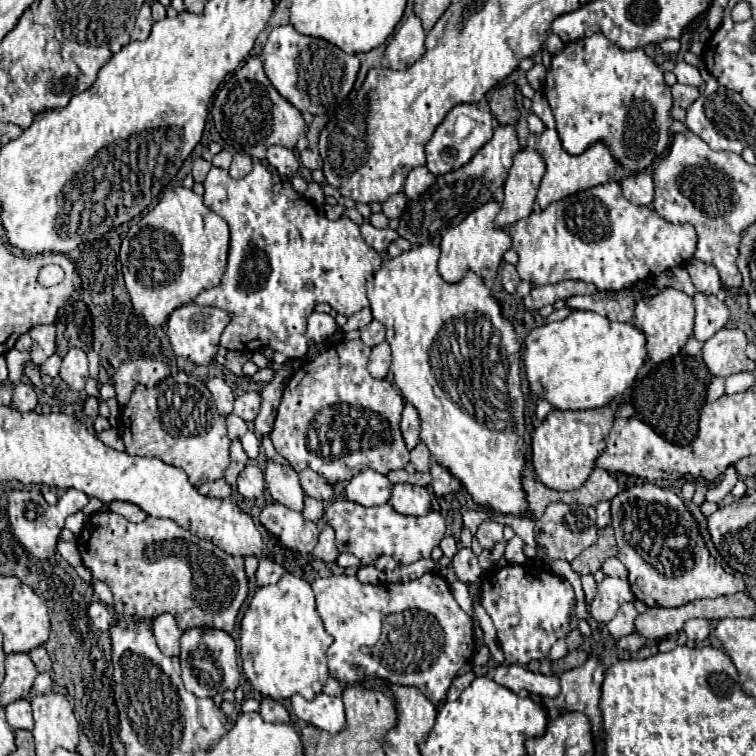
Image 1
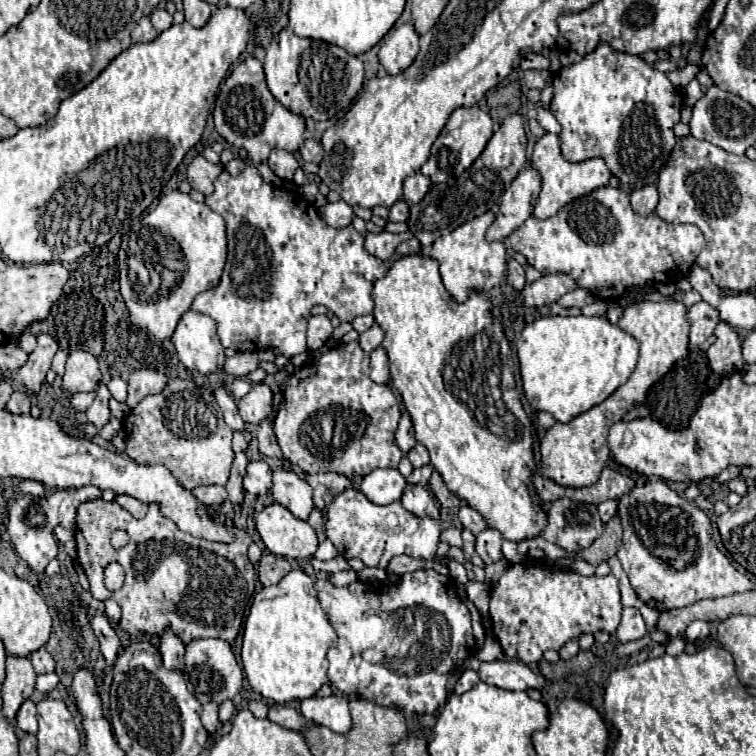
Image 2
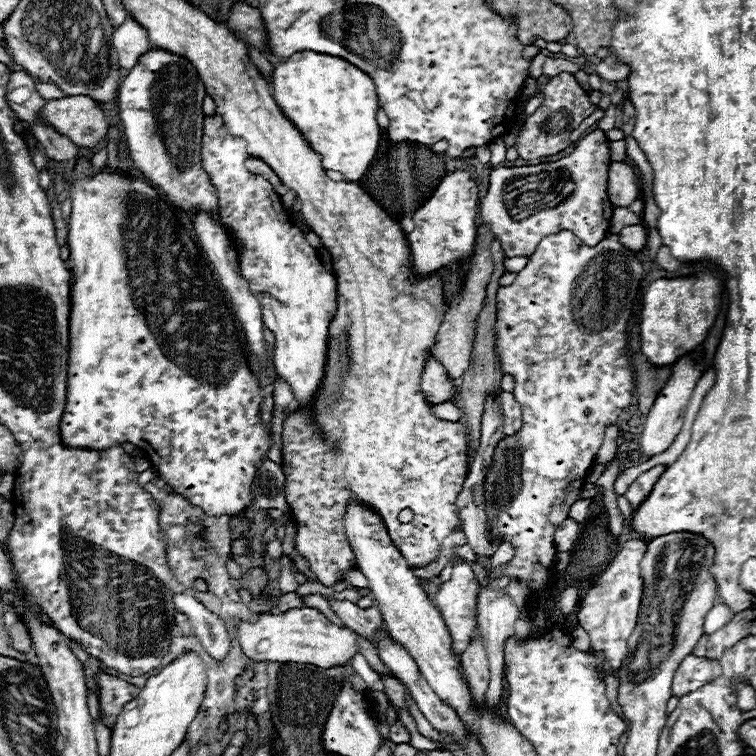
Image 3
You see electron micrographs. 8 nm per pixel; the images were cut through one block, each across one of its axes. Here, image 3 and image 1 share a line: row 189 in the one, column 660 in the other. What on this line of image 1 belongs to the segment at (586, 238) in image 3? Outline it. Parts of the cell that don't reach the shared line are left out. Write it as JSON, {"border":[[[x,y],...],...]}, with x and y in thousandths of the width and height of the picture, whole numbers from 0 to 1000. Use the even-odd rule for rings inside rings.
{"border":[[[844,640],[815,653],[807,667],[817,741],[831,754],[831,770],[841,794],[854,802],[892,804],[923,791],[950,791],[984,780],[984,770],[958,757],[939,735],[905,661],[889,648]]]}

